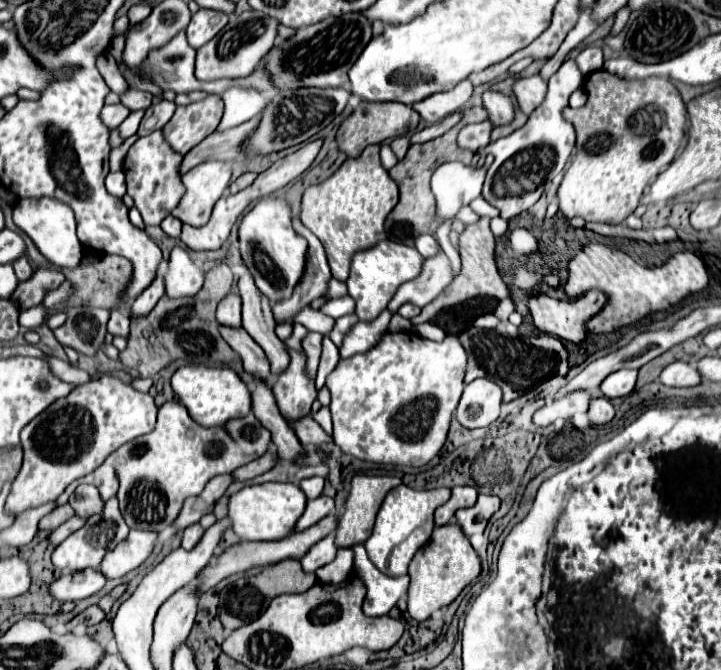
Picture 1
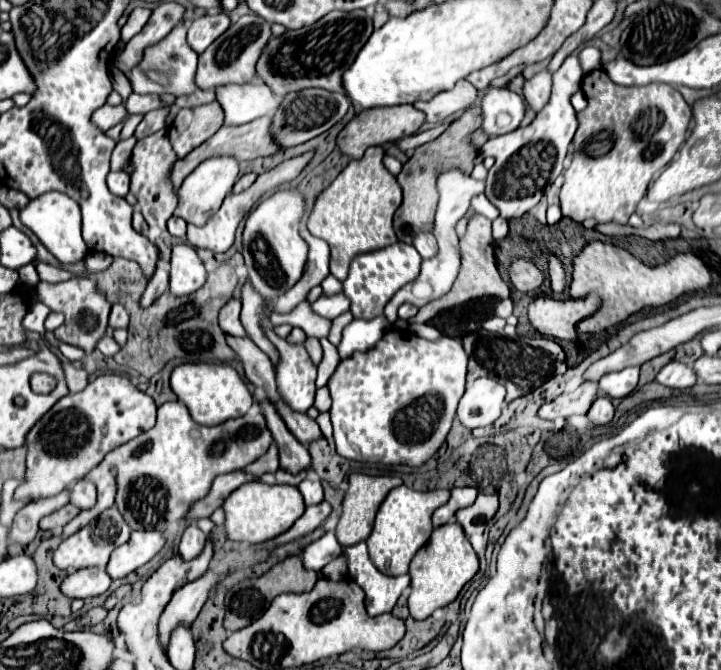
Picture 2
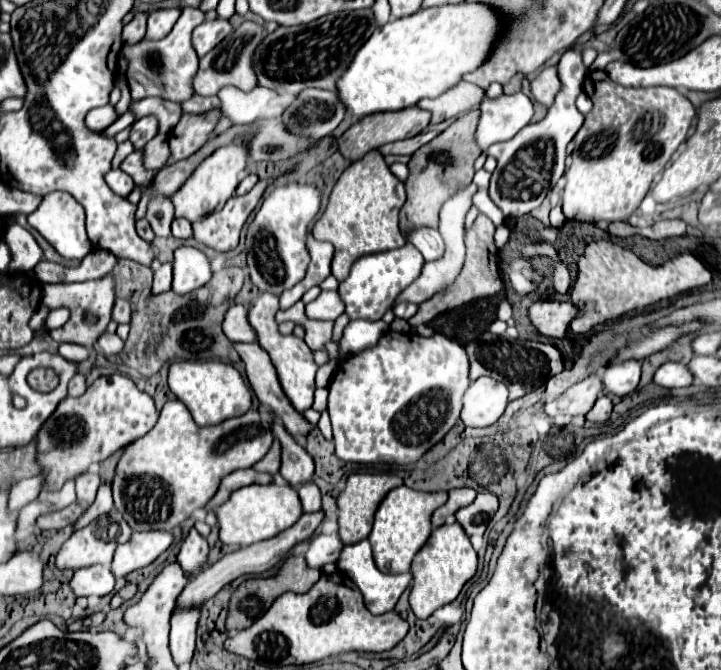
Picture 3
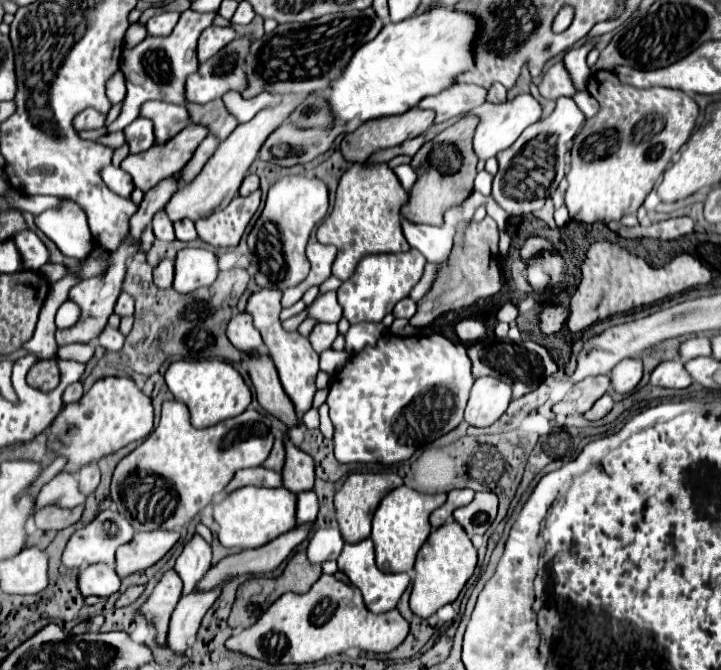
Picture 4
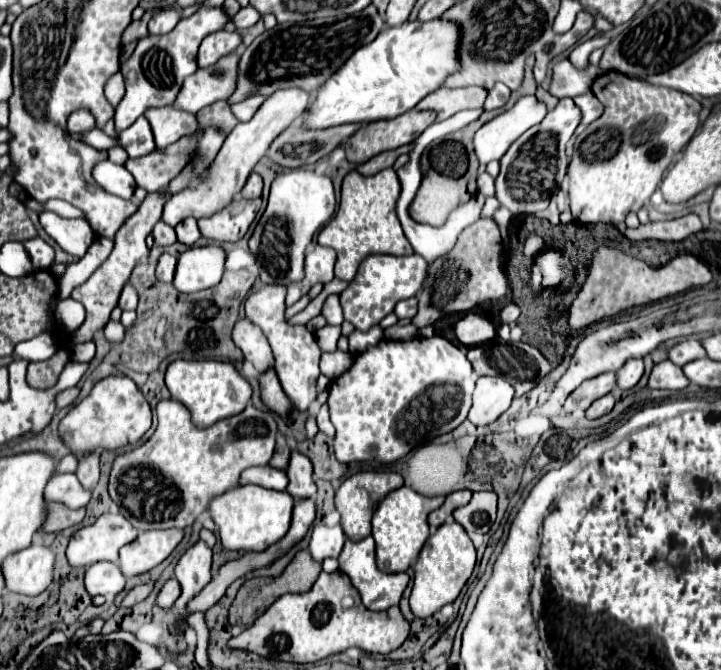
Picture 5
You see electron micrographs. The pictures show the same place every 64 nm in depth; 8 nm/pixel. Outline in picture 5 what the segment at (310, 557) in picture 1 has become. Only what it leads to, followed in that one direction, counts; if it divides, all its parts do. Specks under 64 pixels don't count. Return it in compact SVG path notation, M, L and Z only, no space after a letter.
M316 524L312 528L312 538L310 538L310 554L314 560L322 562L324 558L338 558L340 550L344 548L346 534L342 526L324 526Z

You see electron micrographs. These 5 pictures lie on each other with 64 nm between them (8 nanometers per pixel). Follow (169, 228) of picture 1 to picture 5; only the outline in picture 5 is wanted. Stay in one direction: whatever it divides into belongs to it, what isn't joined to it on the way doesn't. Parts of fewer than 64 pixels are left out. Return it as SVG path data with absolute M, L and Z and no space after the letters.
M186 218L176 226L176 234L178 234L178 242L186 244L186 246L194 246L196 240L200 238L200 230L196 224L196 218Z

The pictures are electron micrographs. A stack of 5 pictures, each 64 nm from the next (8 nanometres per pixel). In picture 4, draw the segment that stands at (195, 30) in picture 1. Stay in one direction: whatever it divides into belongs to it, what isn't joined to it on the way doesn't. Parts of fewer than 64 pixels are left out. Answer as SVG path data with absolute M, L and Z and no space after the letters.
M210 26L202 32L200 40L198 40L198 62L206 62L208 58L216 56L220 52L220 48L228 46L228 42L232 42L232 38L236 38L238 34L234 32L234 28L218 28L218 26Z

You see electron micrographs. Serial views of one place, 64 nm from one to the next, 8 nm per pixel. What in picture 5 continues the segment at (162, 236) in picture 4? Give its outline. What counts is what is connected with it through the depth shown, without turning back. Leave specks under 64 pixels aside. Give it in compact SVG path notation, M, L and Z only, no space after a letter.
M162 220L154 226L152 236L154 236L156 246L170 246L170 244L174 244L174 242L176 242L176 232L174 232L174 228L166 226Z

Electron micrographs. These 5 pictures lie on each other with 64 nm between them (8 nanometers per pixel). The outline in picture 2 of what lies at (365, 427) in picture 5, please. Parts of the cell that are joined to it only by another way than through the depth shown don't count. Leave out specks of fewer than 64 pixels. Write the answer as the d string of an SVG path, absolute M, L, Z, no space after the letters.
M390 330L368 352L354 352L350 358L342 360L328 380L336 452L348 460L358 462L422 466L442 446L452 426L458 402L466 386L466 364L468 356L460 340L442 336L430 342L410 330Z

